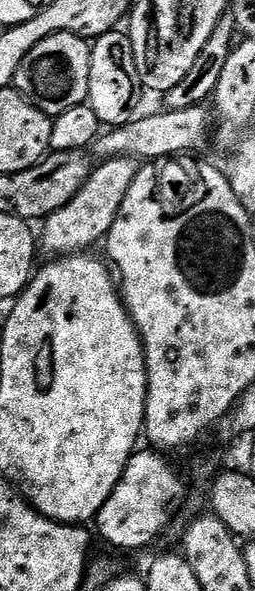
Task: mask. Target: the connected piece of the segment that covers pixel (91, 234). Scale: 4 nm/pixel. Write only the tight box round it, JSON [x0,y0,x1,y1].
[41,156,141,255]

